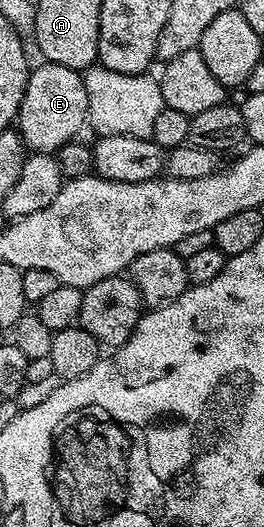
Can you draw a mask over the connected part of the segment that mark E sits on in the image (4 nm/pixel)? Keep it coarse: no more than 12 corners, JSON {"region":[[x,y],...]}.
{"region":[[44,61],[27,75],[17,129],[54,155],[88,125],[83,74]]}

